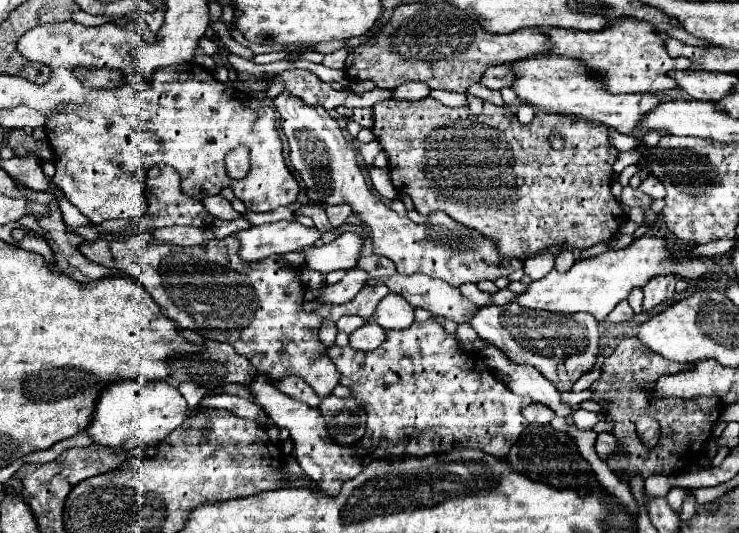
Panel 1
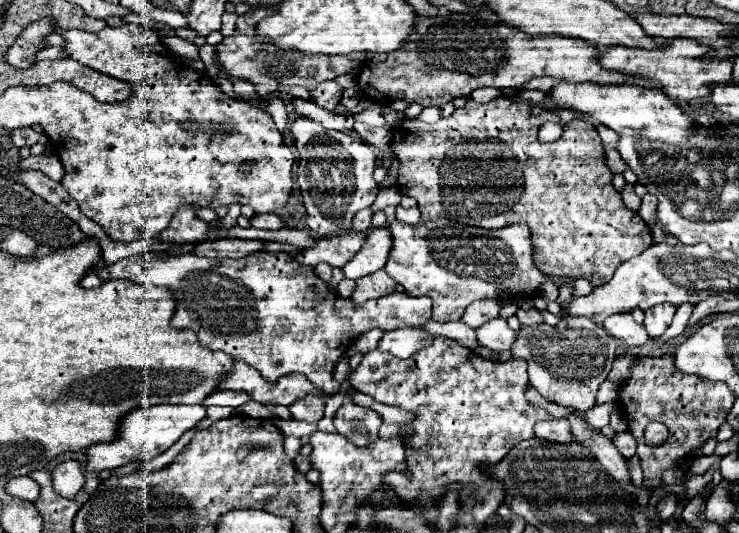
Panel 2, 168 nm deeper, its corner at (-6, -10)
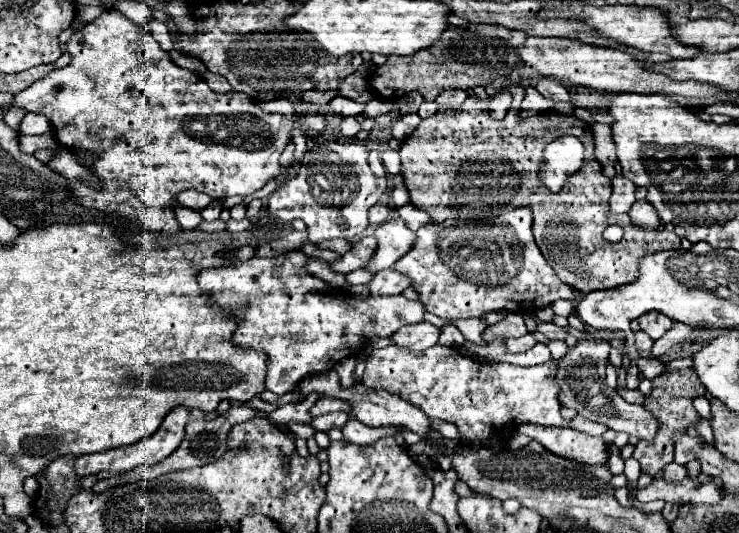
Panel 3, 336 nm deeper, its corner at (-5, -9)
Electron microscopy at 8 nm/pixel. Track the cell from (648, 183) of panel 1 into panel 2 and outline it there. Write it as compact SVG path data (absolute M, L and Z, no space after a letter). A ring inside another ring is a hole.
M647 193L647 195L641 199L641 207L639 207L637 213L645 219L645 223L655 221L655 219L657 219L657 197L651 195L651 193Z

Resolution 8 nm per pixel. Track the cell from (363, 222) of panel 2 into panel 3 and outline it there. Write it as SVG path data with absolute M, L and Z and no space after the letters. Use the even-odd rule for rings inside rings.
M376 204L376 206L372 206L372 208L368 210L368 220L370 220L370 224L376 224L376 226L378 226L378 224L386 222L388 214L390 214L388 206L382 206L382 204Z

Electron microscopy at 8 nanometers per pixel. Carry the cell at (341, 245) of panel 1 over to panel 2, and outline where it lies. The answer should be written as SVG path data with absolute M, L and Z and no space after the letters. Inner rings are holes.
M387 227L369 231L367 241L361 247L361 251L355 255L355 259L351 259L351 263L347 263L347 267L343 267L345 277L359 279L359 277L365 277L369 273L383 269L387 263L391 245L393 245L393 239L391 239L391 231Z

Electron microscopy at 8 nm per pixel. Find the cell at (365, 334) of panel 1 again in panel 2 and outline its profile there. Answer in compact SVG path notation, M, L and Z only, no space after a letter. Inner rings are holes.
M407 327L407 329L399 329L399 331L387 331L383 335L383 339L379 341L379 349L393 353L399 359L409 359L415 353L419 353L421 349L429 347L433 339L435 337L429 335L427 331Z

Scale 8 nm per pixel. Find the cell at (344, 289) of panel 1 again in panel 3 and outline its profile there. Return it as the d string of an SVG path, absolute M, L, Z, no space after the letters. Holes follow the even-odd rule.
M380 270L372 276L372 280L368 282L370 294L372 296L394 296L394 294L402 294L406 288L410 286L410 278L406 278L404 274L396 272L396 270Z

